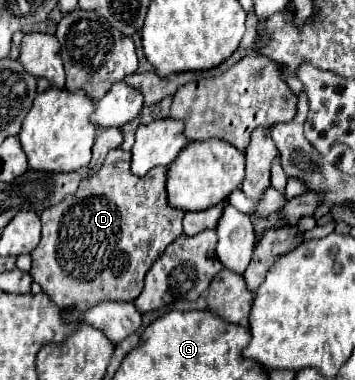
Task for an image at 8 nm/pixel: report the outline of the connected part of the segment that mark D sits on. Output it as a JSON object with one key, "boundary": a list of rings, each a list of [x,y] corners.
{"boundary":[[[110,149],[102,169],[82,179],[78,191],[54,207],[42,211],[42,239],[32,255],[32,279],[60,307],[86,311],[102,301],[134,301],[144,287],[144,275],[164,253],[164,249],[184,235],[184,211],[170,207],[166,193],[166,167],[156,167],[150,175],[136,177],[130,173],[130,151]]]}

